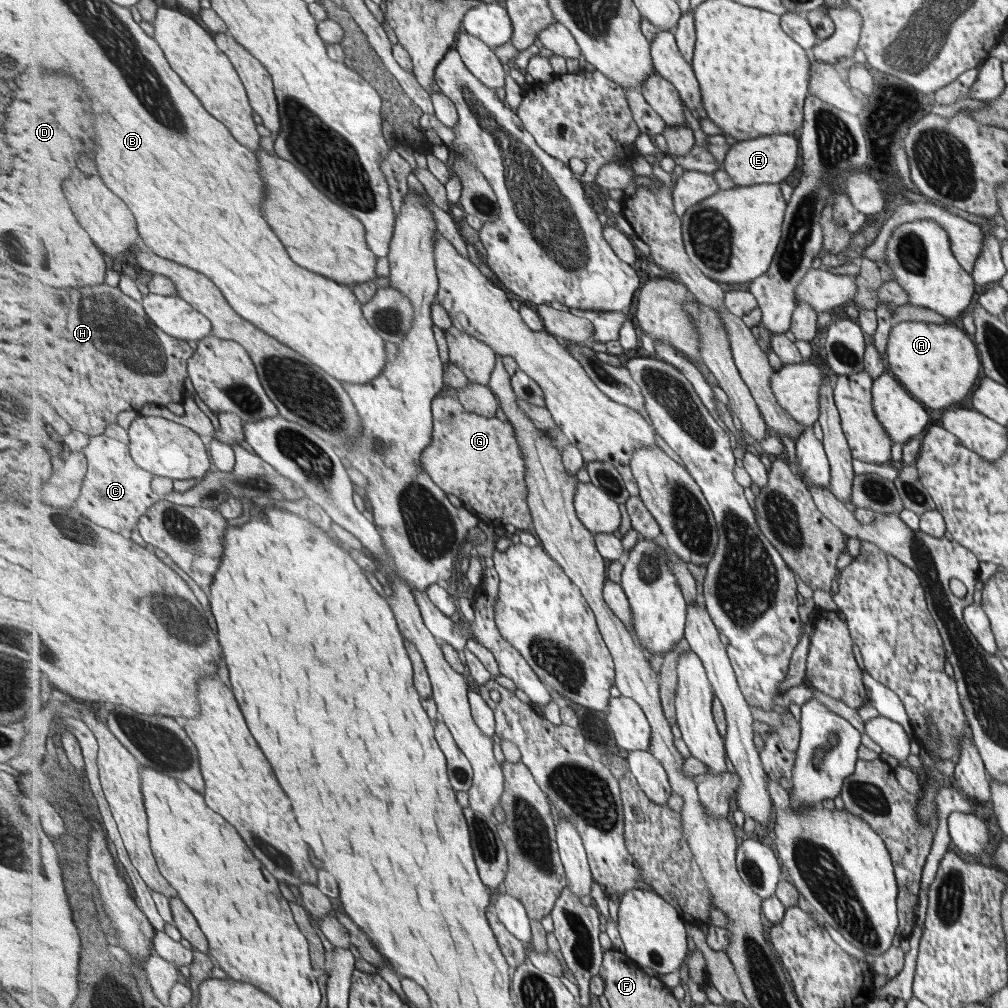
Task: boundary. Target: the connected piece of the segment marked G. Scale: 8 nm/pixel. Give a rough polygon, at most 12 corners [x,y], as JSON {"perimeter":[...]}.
{"perimeter":[[438,396],[421,463],[465,509],[533,524],[510,420]]}

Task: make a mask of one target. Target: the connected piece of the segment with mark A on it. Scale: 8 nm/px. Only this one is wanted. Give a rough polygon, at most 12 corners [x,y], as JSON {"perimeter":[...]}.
{"perimeter":[[897,322],[887,370],[939,410],[967,398],[981,368],[949,324]]}

